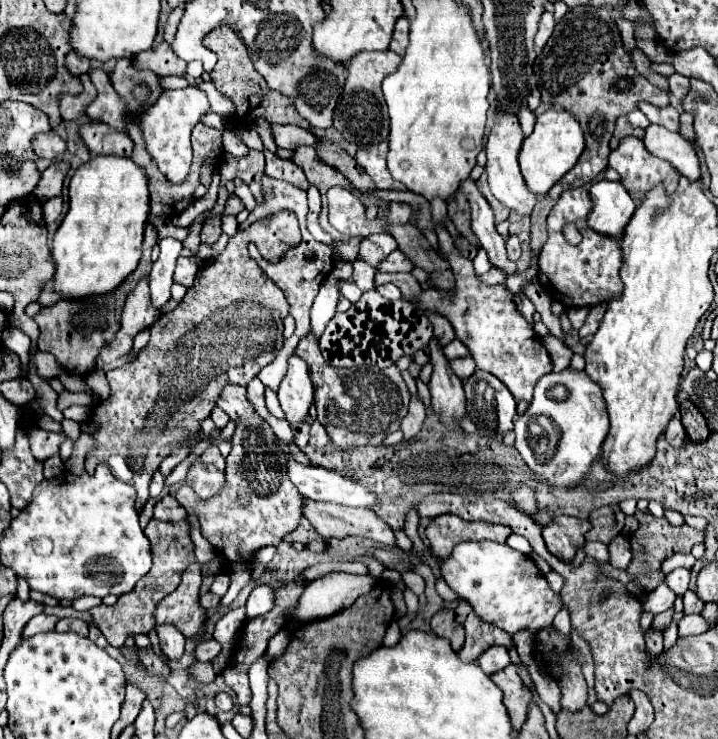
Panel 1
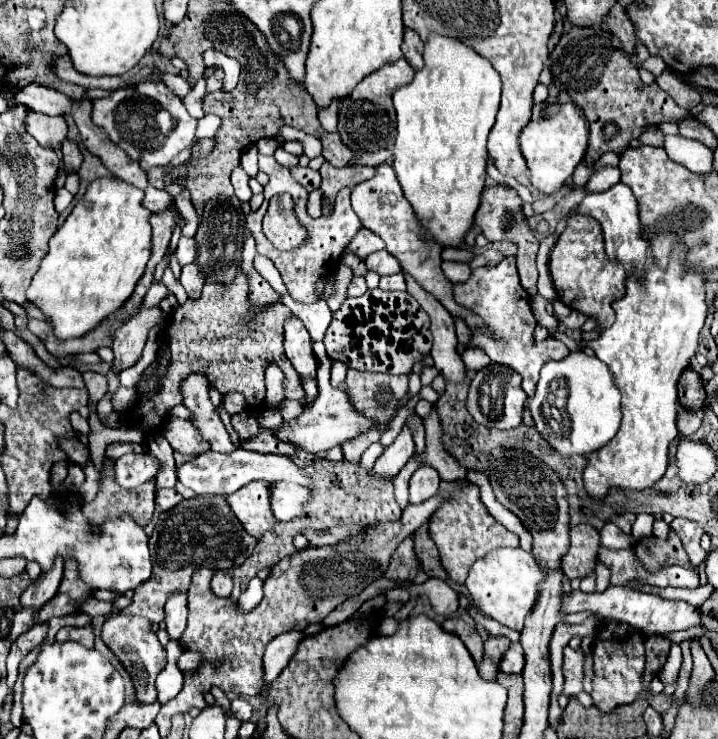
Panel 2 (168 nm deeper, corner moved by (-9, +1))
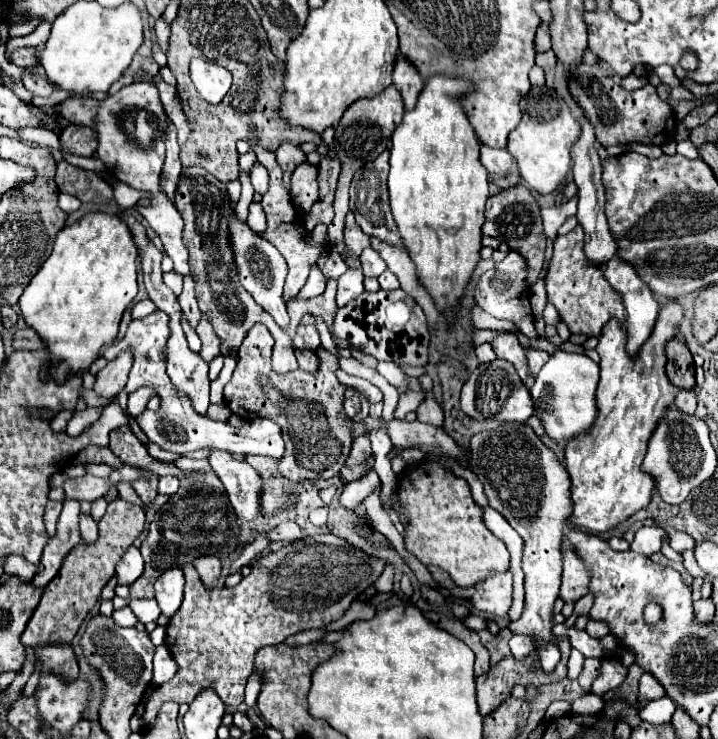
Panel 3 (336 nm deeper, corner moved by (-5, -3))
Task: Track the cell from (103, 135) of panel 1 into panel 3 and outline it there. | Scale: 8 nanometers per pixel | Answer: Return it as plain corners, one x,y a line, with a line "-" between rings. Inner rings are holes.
24,74
22,76
22,84
24,84
24,88
26,90
30,90
32,94
36,94
36,96
50,96
52,94
52,86
46,82
46,80
42,80
42,78
38,78
38,76
34,76
34,74

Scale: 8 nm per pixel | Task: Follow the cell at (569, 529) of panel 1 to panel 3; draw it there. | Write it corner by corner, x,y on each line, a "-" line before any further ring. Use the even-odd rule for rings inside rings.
568,546
564,550
564,572
562,572
560,598
564,598
564,602
578,600
584,594
588,594
588,584
590,584
590,570
586,570
586,564
582,564
582,558
574,554
574,550

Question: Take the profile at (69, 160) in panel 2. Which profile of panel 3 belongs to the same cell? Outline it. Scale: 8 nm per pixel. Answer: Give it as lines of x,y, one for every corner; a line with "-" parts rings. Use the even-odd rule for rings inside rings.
70,124
60,132
60,148
66,154
76,154
76,156
86,156
90,158
96,152
96,132
84,126
74,126

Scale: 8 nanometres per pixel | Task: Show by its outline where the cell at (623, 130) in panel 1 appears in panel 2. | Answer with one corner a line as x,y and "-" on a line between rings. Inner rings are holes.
646,128
646,132
640,136
642,144
650,144
650,146
662,146
664,144
664,134
658,128

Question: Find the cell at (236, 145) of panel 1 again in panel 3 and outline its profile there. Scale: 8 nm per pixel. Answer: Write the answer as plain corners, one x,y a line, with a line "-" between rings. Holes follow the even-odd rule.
254,146
254,152
258,156
258,162
268,170
270,174
270,186
268,186
268,192
262,196
262,206
264,206
264,212
266,212
266,230
260,232
260,236
264,240
268,240
274,248
278,248
278,252
284,256
286,264
288,264
288,276
286,276
286,284
284,284
284,298
292,298
300,292
300,288
304,286
306,278
308,278
308,272
310,268
318,262
318,258
324,254
324,248
328,246
326,242
316,242
312,238
312,234
302,226
300,218
298,218
298,210
294,208
292,200
290,200
290,194
282,182
282,168
278,166
276,162
276,156
274,152
266,152
262,150
260,146

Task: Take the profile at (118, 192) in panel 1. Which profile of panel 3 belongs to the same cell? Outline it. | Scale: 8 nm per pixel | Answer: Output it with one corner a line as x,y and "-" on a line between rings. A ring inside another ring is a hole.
86,212
74,224
66,224
54,240
52,254
36,272
36,276
26,286
24,294
18,300
22,316
28,326
32,326
38,336
48,344
52,358
52,376
60,382
66,378
66,372
88,370
90,364
100,356
102,346
110,344
118,334
118,324
124,310
138,294
136,286
136,258
138,248
134,244
128,224
118,214
106,212

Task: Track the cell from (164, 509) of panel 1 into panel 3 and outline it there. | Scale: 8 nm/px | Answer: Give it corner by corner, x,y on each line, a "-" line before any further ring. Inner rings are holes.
134,482
134,490
140,496
144,506
152,506
154,498
156,498
156,482

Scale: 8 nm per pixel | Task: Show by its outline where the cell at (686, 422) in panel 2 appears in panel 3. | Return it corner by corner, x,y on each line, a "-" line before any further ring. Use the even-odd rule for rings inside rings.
680,390
676,400
674,400
674,406
680,412
690,412
690,416
692,416
696,412
696,394
694,394
694,390

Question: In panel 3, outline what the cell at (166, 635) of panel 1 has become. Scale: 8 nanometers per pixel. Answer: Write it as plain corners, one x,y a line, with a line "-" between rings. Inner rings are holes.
174,568
174,570
164,572
154,588
156,588
156,602
162,610
162,614
166,618
174,616
174,612
178,612
178,606
182,604
182,596
184,596
182,570

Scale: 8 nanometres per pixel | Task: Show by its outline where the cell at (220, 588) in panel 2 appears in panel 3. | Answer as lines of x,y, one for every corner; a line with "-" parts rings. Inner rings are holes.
206,556
206,558
194,560
194,568
198,570
206,588
216,588
220,584
222,566
220,566
220,560
216,556

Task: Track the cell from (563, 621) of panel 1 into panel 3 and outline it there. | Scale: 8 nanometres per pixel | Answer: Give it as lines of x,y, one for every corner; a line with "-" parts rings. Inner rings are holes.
572,648
570,660
568,660
568,678
576,678
582,670
582,664
584,664
584,656
576,648

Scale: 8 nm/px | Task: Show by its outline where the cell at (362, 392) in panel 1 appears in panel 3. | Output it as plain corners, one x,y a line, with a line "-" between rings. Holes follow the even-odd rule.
358,436
354,438
354,444
352,444
352,450
350,450
350,456
346,460
346,466
356,466
360,462
364,462
368,456
370,456
370,440
366,436

